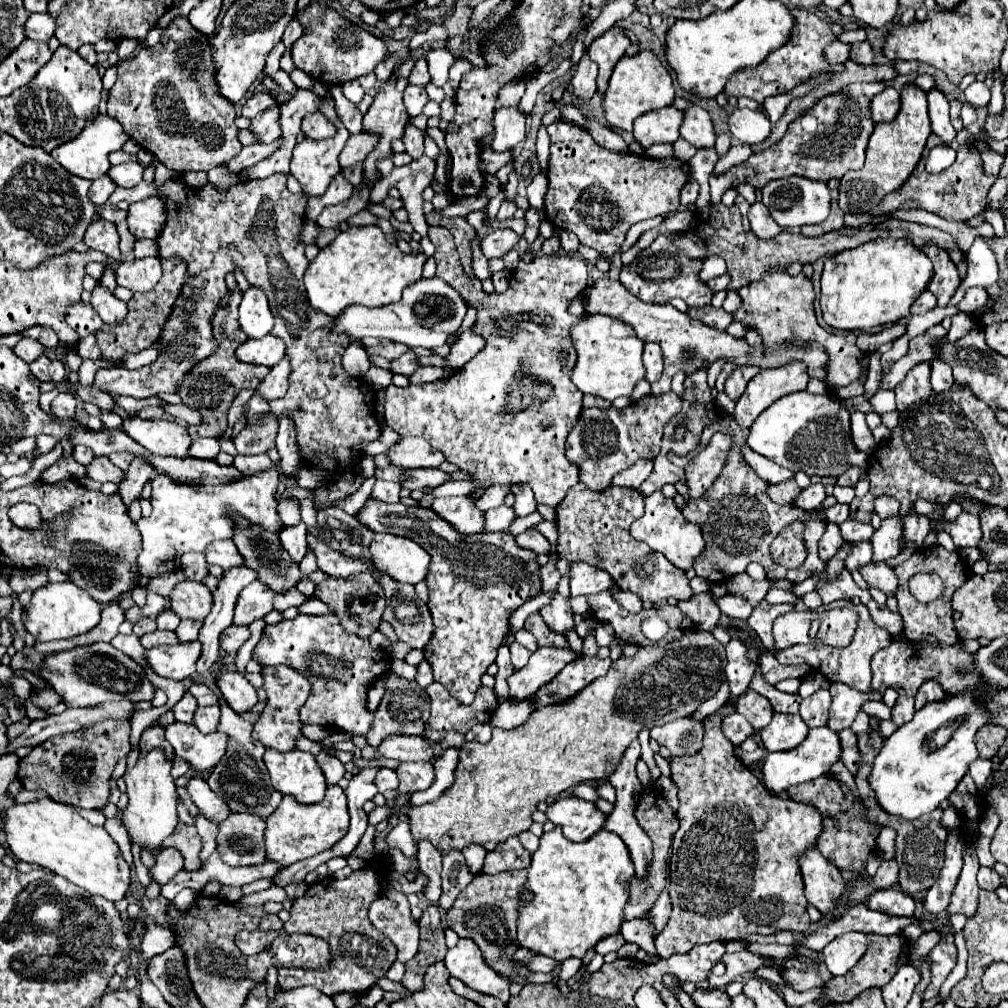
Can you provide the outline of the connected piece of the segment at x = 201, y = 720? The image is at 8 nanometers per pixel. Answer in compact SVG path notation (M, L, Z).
M208 706L208 708L198 708L196 716L194 716L194 724L200 732L210 734L218 730L220 724L220 706Z

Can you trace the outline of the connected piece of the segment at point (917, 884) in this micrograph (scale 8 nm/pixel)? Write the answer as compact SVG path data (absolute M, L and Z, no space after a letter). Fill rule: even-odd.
M870 730L870 732L864 732L858 736L858 746L860 746L860 752L862 752L862 764L858 768L858 776L856 776L856 786L858 786L858 792L860 792L860 798L864 800L864 804L868 806L868 816L870 816L870 822L876 822L880 826L892 826L896 828L898 836L896 836L896 858L898 858L898 866L900 866L900 888L908 894L916 894L916 892L922 892L922 890L928 890L934 880L938 878L938 872L942 870L942 864L944 864L944 844L946 844L946 830L944 826L940 824L942 820L942 808L938 806L934 812L928 812L926 816L920 816L916 820L904 820L900 816L892 816L888 814L876 800L874 796L874 790L870 788L870 782L868 782L868 776L870 776L870 770L872 770L872 764L874 764L874 758L878 756L880 748L882 748L884 740L882 736L876 732L876 730Z

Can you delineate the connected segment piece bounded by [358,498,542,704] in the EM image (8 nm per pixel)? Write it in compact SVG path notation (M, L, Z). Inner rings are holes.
M368 500L366 506L358 512L358 518L374 532L390 532L396 536L404 536L420 544L430 556L430 572L426 576L430 588L428 608L434 620L434 636L424 648L424 656L434 670L434 680L444 684L446 690L460 700L462 704L472 704L476 690L480 688L480 678L486 668L496 660L498 648L504 644L506 636L510 634L510 616L516 608L520 608L528 598L536 596L542 588L540 580L540 564L536 562L538 554L516 544L516 538L502 530L502 532L480 532L468 536L468 546L462 546L466 540L452 524L442 520L432 508L408 508L404 504L382 504L378 500Z

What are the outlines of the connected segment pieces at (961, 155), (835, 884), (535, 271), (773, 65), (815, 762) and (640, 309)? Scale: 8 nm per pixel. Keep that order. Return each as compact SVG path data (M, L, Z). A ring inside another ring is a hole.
M932 134L928 138L928 144L926 144L926 150L922 154L922 160L918 162L916 170L912 172L912 176L906 180L906 184L898 190L898 192L892 192L890 196L886 196L882 200L882 204L878 204L874 210L870 210L870 214L884 214L884 212L894 212L894 210L902 210L902 208L922 208L922 210L928 210L928 212L934 212L938 214L940 218L944 220L950 220L950 222L962 222L966 218L972 218L976 214L980 214L986 204L988 204L988 190L995 182L994 178L989 178L984 174L982 170L982 158L980 158L980 152L970 146L970 148L962 148L962 146L956 146L956 152L958 152L958 158L956 162L946 168L944 172L938 172L938 174L928 174L924 164L926 164L926 158L928 158L928 152L940 144L940 136Z
M818 848L802 856L800 870L804 876L804 888L806 888L808 902L814 904L824 916L830 916L840 896L846 892L846 880L842 878L840 870L834 864L830 864L818 852Z
M432 226L428 232L436 246L436 276L458 288L466 302L478 310L474 330L484 336L486 346L448 380L428 384L410 384L406 388L386 388L386 426L400 436L420 436L444 452L448 462L456 462L462 472L474 472L474 482L492 484L528 484L538 504L558 506L568 488L578 482L576 464L566 460L564 442L582 412L582 392L574 388L570 376L576 364L576 348L570 338L570 324L582 318L568 312L570 302L588 285L587 266L576 256L536 256L530 264L520 262L512 272L510 288L502 294L482 292L480 280L466 280L452 234L442 226Z
M794 8L792 14L796 20L796 28L794 28L794 36L786 42L786 46L778 48L778 52L770 52L770 56L758 68L744 68L742 72L738 72L738 76L732 76L724 88L726 96L736 96L736 98L746 96L746 98L756 100L762 106L768 96L786 94L798 84L806 82L808 78L832 70L830 62L824 58L826 44L832 44L838 40L830 24L804 8Z
M828 726L822 728L812 728L808 738L794 750L784 750L784 752L770 752L762 760L762 780L768 786L770 792L782 792L790 786L798 786L808 780L816 780L820 776L828 776L832 764L840 762L840 738L836 732L832 732Z
M602 278L596 280L592 286L586 288L586 312L588 314L608 314L608 316L618 316L622 318L626 324L632 324L632 328L636 330L638 338L644 338L644 342L658 342L662 352L664 352L664 374L658 382L652 384L652 394L660 396L670 392L670 382L672 376L677 372L683 371L686 375L696 372L704 365L710 367L712 362L716 362L718 358L726 358L738 366L744 364L752 364L752 366L760 366L760 368L778 368L784 366L788 362L794 360L802 360L808 366L808 374L812 378L820 378L824 380L826 376L826 352L822 352L822 348L818 348L816 344L808 344L806 348L794 348L794 346L784 346L778 352L768 352L764 346L748 346L746 340L738 340L726 332L720 332L716 328L710 328L706 324L702 324L700 320L690 318L688 314L676 310L672 304L646 304L638 298L634 298L620 282L610 280L610 278ZM692 350L694 358L690 361L684 359L684 352Z

